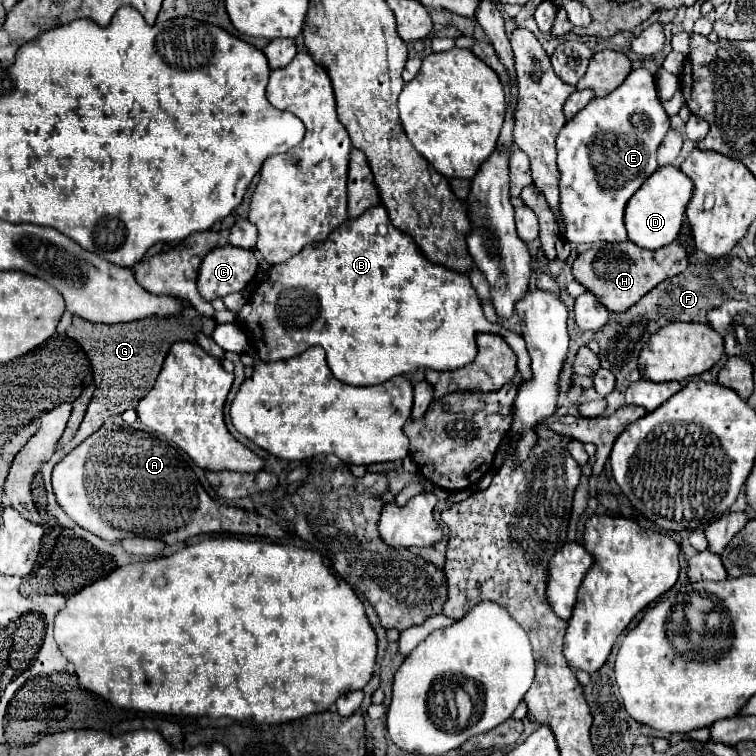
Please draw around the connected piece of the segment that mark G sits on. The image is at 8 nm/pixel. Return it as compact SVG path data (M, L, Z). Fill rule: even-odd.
M190 305L184 307L180 317L166 317L166 319L148 317L148 319L140 319L136 323L118 323L118 325L90 323L82 317L74 317L66 335L76 339L82 345L82 349L86 351L86 355L92 363L96 391L88 405L84 421L80 423L78 433L64 447L64 451L70 453L86 437L90 437L94 431L98 431L108 417L122 415L126 409L134 409L138 405L138 401L152 389L172 343L182 341L182 339L188 339L194 343L196 333L210 335L212 329L214 329L214 319L200 315Z

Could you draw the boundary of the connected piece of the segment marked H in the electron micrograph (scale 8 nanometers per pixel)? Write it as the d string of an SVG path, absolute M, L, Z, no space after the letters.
M624 241L606 243L602 249L590 249L586 253L580 253L572 265L572 273L574 279L582 283L590 293L594 293L608 311L626 311L658 283L686 271L686 267L688 253L678 243L670 243L658 251L648 251L632 241Z

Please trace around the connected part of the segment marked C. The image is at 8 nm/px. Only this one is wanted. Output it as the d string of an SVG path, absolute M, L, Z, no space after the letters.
M222 245L222 247L212 249L212 253L204 257L200 265L200 273L198 273L198 291L206 301L224 299L226 295L238 293L246 285L250 285L256 273L258 273L258 261L252 251L236 249L234 245Z

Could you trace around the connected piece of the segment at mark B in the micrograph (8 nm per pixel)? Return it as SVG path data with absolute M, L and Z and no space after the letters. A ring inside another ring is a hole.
M384 205L368 209L358 219L348 219L344 225L334 229L334 233L330 233L326 243L306 247L294 259L274 265L268 281L256 287L252 299L238 315L232 311L220 311L214 315L214 319L218 323L236 321L244 325L262 363L290 359L308 347L320 345L326 351L326 361L332 375L348 385L378 385L394 375L406 375L416 369L460 369L472 363L476 357L476 333L500 333L518 357L522 383L532 381L530 355L524 339L500 324L488 323L482 315L478 295L468 275L426 261L426 257L416 249L414 239L392 227ZM380 223L388 225L386 237L378 233Z

